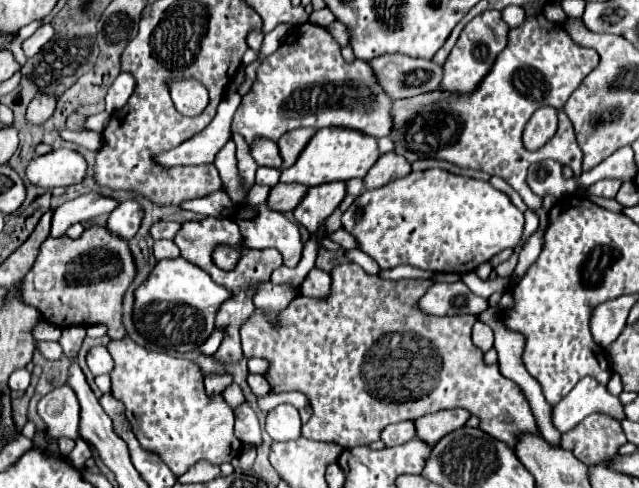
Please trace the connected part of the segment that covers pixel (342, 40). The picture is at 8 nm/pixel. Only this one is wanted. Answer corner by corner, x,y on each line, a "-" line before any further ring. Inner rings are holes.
332,22
330,26
326,26
326,30
330,30
330,34
334,34
336,42
340,44
340,48
346,46
346,42
348,42
348,32
346,32
346,28
344,28
340,22

